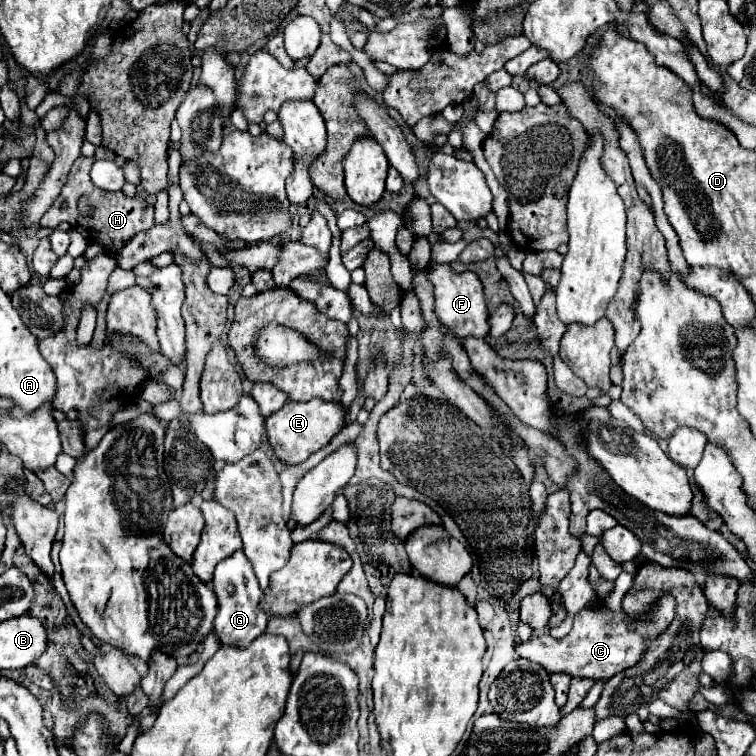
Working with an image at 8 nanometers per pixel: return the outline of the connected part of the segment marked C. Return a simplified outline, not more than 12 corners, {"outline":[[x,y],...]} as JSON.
{"outline":[[661,594],[635,618],[607,604],[575,614],[557,640],[517,654],[549,674],[609,680],[641,662],[673,622]]}

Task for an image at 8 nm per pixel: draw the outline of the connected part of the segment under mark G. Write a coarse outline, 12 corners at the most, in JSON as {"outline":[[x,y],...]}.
{"outline":[[237,550],[217,564],[215,632],[249,646],[269,616],[253,564]]}

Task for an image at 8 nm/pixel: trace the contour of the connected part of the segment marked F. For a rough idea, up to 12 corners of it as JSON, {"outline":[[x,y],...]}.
{"outline":[[431,264],[435,314],[461,340],[489,334],[483,286],[473,272]]}

